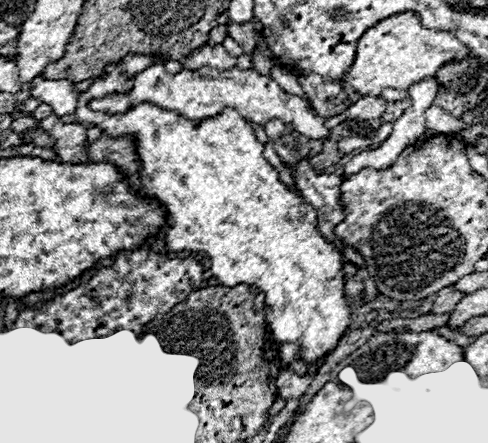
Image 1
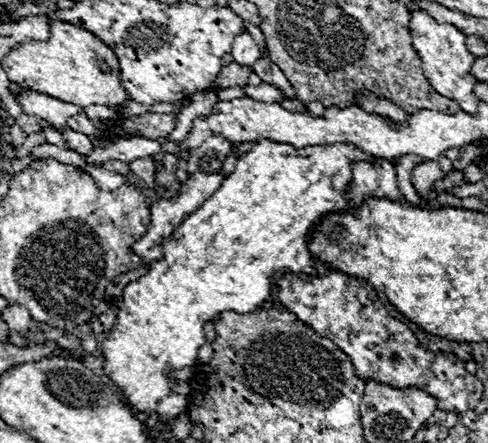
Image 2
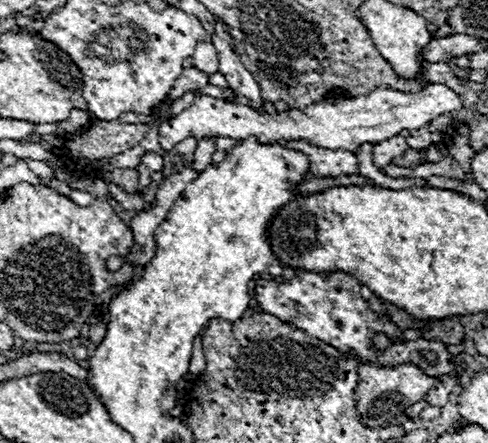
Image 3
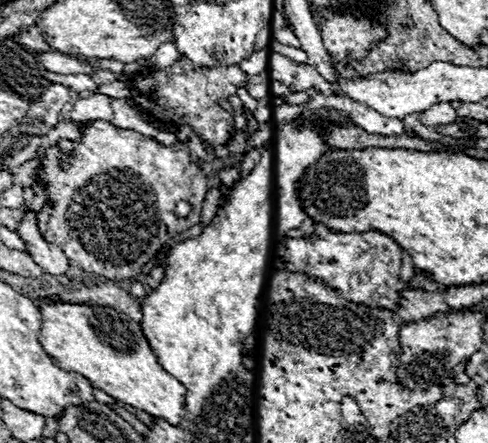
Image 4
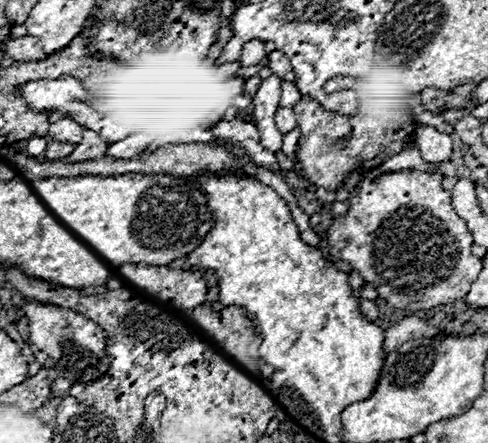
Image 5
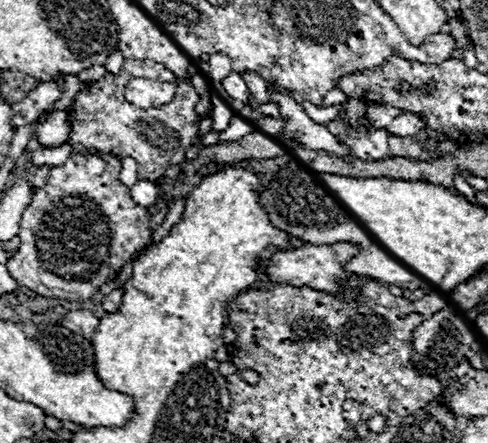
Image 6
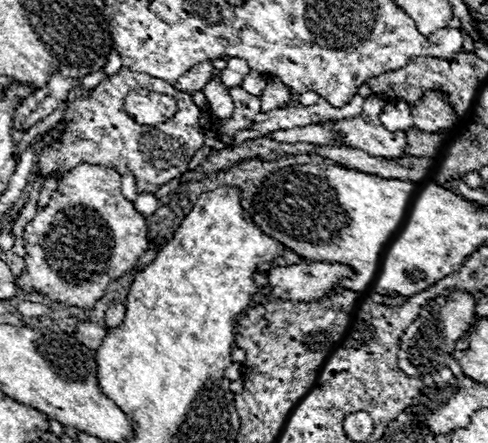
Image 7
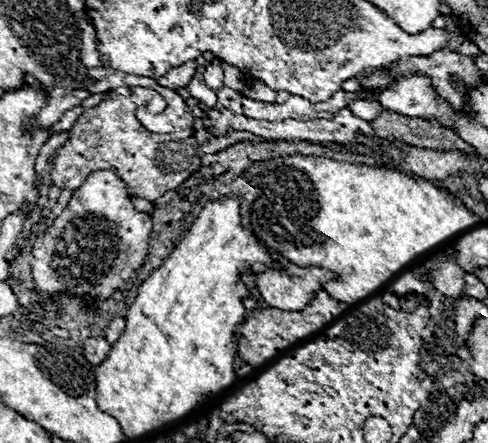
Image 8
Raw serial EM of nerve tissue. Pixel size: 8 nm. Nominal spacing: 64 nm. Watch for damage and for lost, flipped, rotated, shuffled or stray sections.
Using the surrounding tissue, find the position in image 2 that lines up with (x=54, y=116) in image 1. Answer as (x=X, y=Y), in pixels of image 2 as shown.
(x=443, y=158)

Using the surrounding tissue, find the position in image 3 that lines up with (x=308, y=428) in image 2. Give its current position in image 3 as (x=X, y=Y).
(x=300, y=423)

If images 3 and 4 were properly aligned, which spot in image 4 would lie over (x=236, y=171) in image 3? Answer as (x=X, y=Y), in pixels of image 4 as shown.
(x=293, y=124)

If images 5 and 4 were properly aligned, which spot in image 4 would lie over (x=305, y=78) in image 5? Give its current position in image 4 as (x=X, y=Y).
(x=239, y=50)

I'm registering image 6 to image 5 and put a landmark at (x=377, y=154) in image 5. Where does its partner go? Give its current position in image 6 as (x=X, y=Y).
(x=109, y=140)

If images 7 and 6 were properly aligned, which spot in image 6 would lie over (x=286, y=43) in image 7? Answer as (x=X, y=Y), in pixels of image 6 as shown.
(x=263, y=45)

